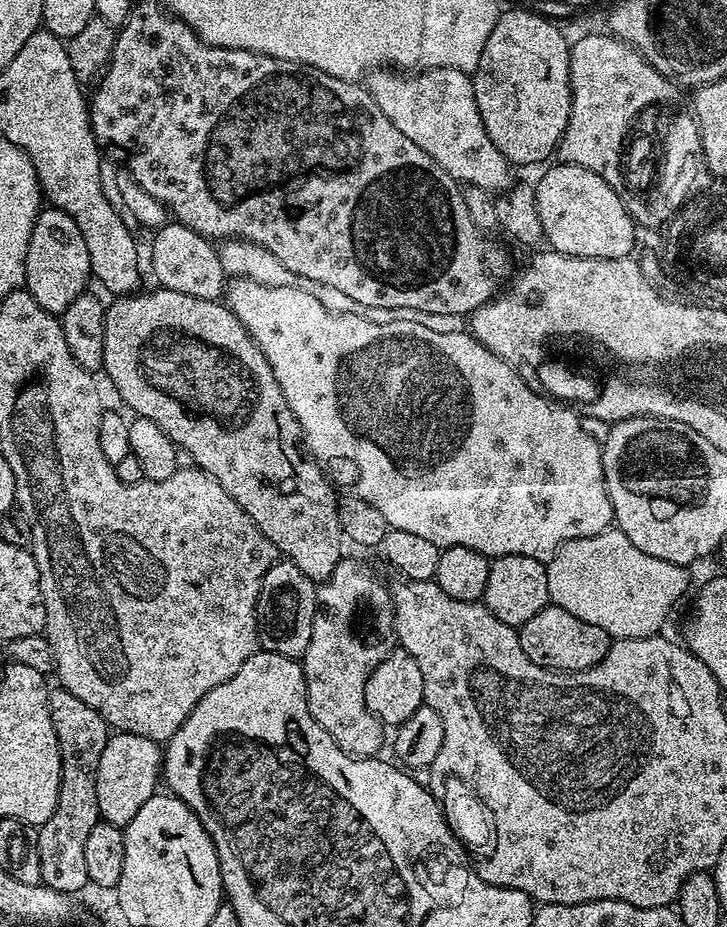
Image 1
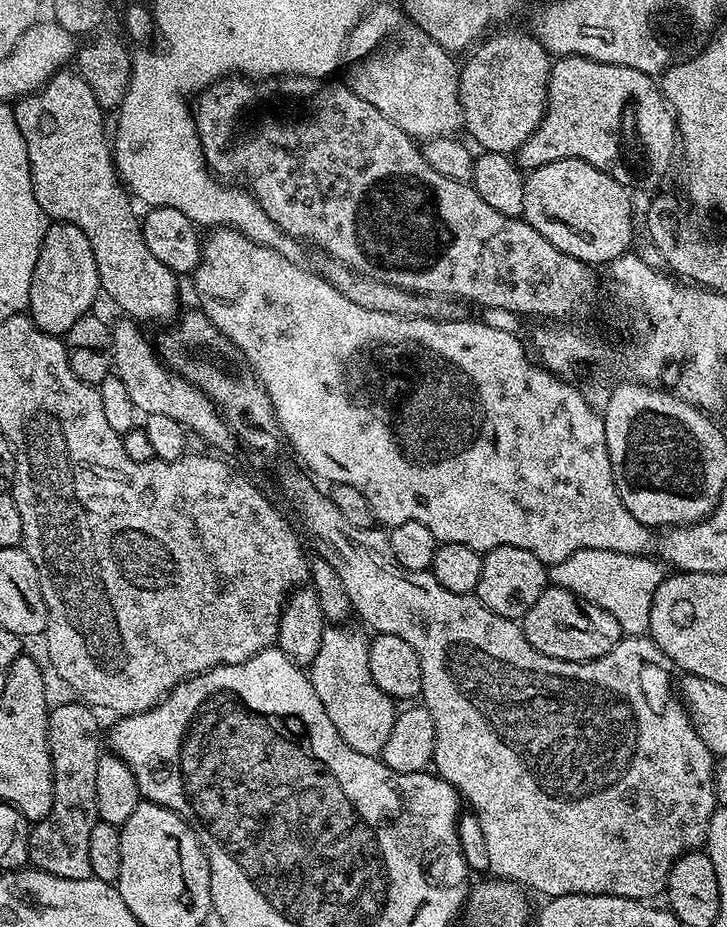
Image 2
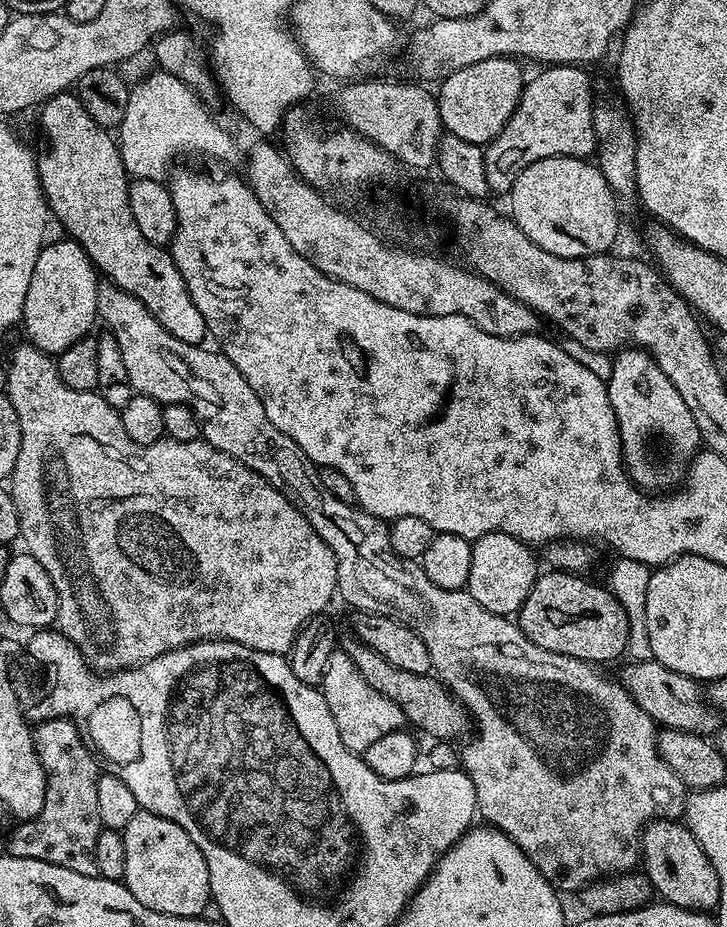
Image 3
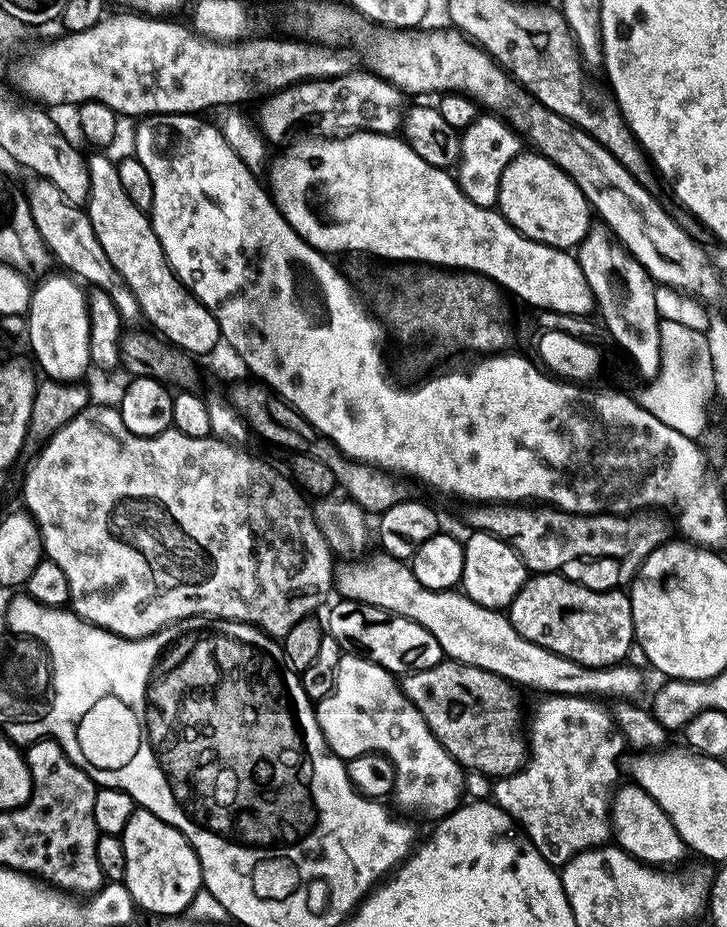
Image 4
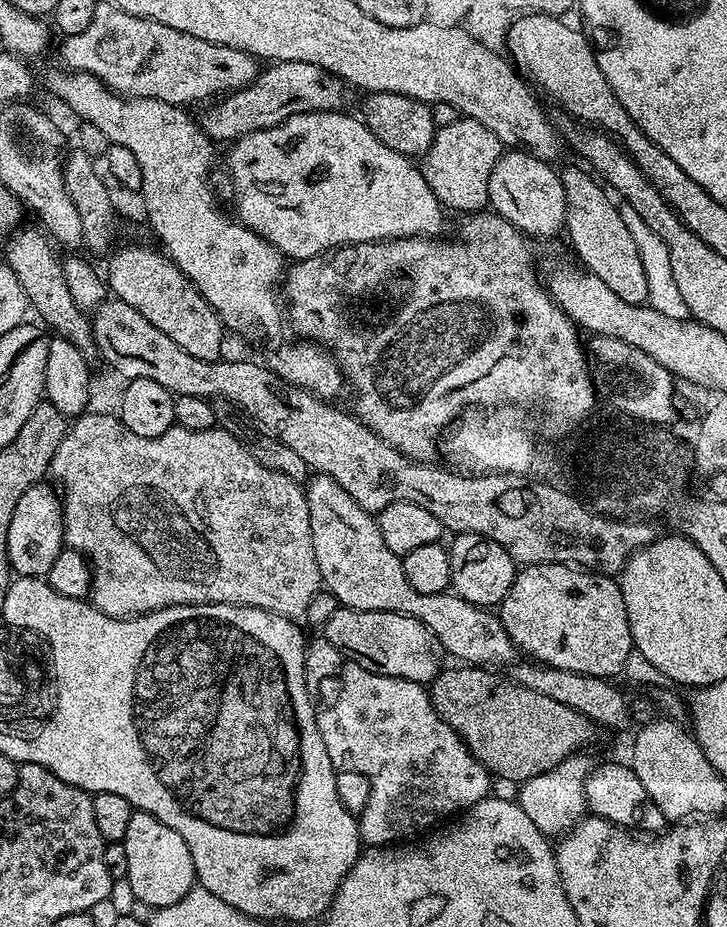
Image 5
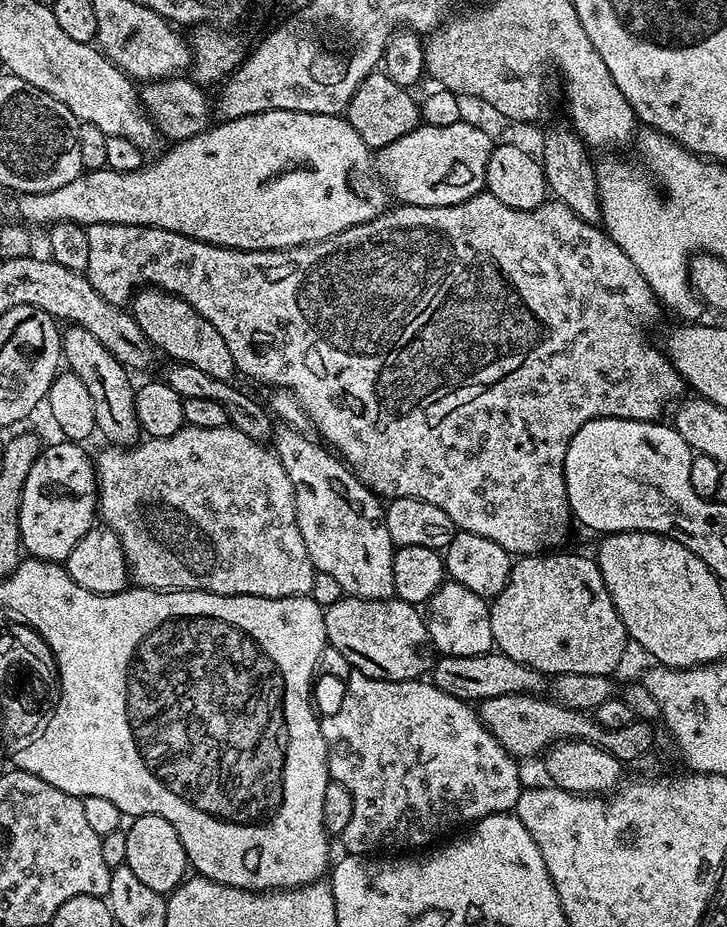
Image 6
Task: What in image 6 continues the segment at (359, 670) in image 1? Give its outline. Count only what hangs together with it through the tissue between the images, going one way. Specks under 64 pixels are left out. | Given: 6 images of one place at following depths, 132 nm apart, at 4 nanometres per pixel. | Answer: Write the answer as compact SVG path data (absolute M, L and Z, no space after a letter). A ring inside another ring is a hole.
M353 671L352 675L347 677L344 688L344 697L340 700L340 705L333 710L327 717L321 719L320 729L326 742L328 751L328 775L333 781L346 790L354 798L354 811L350 813L350 823L346 825L346 830L339 833L338 840L344 843L343 851L354 856L366 856L369 854L380 854L383 848L400 848L396 850L412 850L408 848L420 848L423 844L428 844L435 838L439 832L444 832L447 828L452 828L455 824L471 825L477 820L493 816L499 812L512 812L516 807L518 798L522 791L520 784L520 768L517 757L511 756L486 730L486 726L480 720L480 713L469 701L459 700L446 690L439 688L437 684L429 682L427 679L419 680L379 680L364 676L361 672Z

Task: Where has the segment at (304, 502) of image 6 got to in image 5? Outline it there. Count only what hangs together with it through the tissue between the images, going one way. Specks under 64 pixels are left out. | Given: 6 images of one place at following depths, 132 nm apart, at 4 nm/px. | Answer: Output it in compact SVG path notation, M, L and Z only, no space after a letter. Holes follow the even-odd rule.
M319 474L313 475L307 481L306 495L310 510L310 534L314 538L314 558L318 558L318 570L323 587L332 591L337 605L367 612L406 614L425 624L436 635L438 642L444 647L449 657L457 656L460 659L457 661L468 666L500 666L496 664L508 666L513 663L512 655L517 655L518 649L506 634L499 615L466 602L455 594L447 598L443 595L418 594L418 590L414 590L414 586L406 582L403 559L396 556L394 550L386 546L386 542L382 542L382 530L377 517L373 513L362 510L362 506L358 506L358 502L354 502L354 498L350 498L350 494L346 494L346 490L342 490L342 486L334 482L334 478Z

